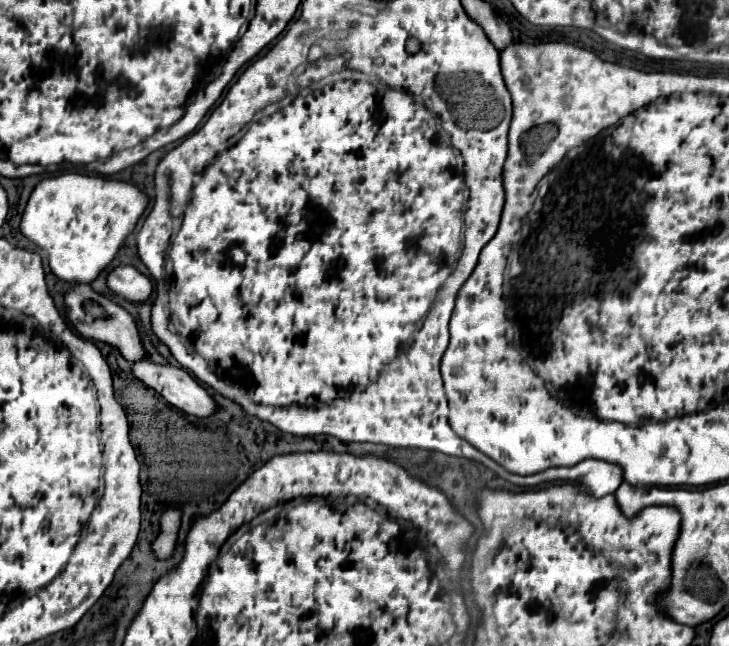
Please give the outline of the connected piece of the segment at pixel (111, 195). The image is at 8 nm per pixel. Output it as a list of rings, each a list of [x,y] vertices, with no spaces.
[[[66,171],[43,178],[34,188],[20,230],[28,240],[46,250],[50,268],[58,278],[90,284],[114,260],[146,204],[148,198],[132,184]]]

